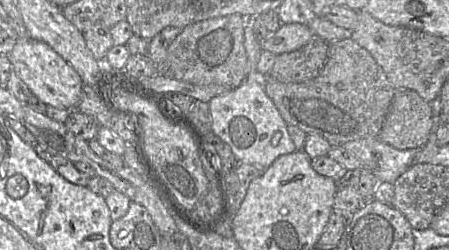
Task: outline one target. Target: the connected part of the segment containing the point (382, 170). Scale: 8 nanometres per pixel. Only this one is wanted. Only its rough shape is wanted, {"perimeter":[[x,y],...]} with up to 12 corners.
{"perimeter":[[375,137],[378,167],[372,173],[394,183],[421,149],[399,150]]}

